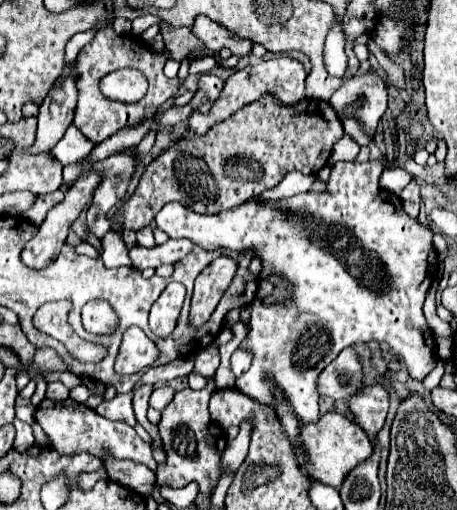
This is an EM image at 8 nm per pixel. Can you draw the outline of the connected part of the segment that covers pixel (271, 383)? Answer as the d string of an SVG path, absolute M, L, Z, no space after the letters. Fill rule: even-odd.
M368 160L364 164L360 162L336 162L334 166L334 172L326 184L326 188L322 192L304 192L304 194L296 194L296 196L290 196L290 198L282 198L282 200L272 200L272 202L246 202L238 208L232 208L228 212L220 212L220 214L196 214L188 208L184 208L182 204L166 204L158 214L156 214L156 228L160 228L162 232L166 232L170 238L188 238L194 246L200 246L204 250L218 250L218 248L228 248L228 250L238 250L238 252L246 252L250 250L254 254L254 258L260 258L262 260L262 268L260 268L260 274L258 278L260 280L268 280L272 276L282 276L290 282L292 286L292 292L290 292L290 298L284 300L284 302L276 302L276 304L270 304L270 306L264 306L264 304L252 304L252 322L250 322L250 334L246 336L246 340L242 342L242 350L250 350L254 352L254 362L250 366L248 372L244 372L240 378L238 378L238 390L244 392L246 396L250 396L252 400L258 400L258 404L262 406L270 406L274 408L276 404L276 398L274 398L274 388L278 388L282 392L282 396L286 398L286 402L294 408L294 412L300 416L302 422L310 424L310 422L316 422L320 418L320 412L318 412L318 398L320 394L316 392L318 388L318 376L320 372L348 346L356 344L356 342L386 342L390 344L390 348L394 350L394 354L398 354L410 376L418 382L422 382L432 370L434 366L438 364L438 356L436 356L436 346L434 346L434 336L432 336L432 330L428 328L426 324L426 318L422 314L422 304L424 304L424 296L438 272L438 254L432 246L432 230L430 228L424 228L420 226L420 222L416 218L410 218L404 208L402 208L402 200L396 196L396 194L390 194L390 192L384 192L378 184L380 180L380 174L382 174L384 166L382 162L378 160Z

